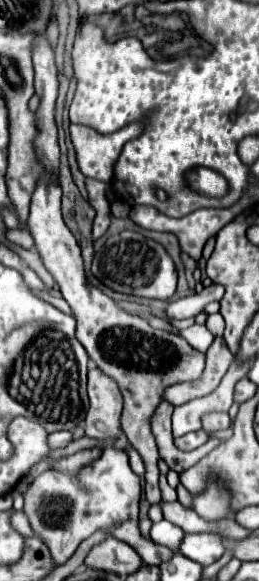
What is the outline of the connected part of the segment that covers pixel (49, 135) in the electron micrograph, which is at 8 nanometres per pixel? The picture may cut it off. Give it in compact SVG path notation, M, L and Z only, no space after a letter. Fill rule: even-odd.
M44 35L36 37L34 49L32 49L32 61L36 71L36 93L40 95L42 103L38 113L38 125L40 133L34 141L38 147L38 157L46 165L46 175L40 179L36 193L32 195L30 203L30 217L28 217L28 231L34 237L34 243L40 251L40 257L44 261L44 267L52 273L54 281L58 283L64 299L68 301L72 315L76 319L76 339L84 345L88 357L96 363L98 369L102 369L106 375L114 377L122 389L124 397L124 411L122 411L122 431L128 437L128 443L142 455L146 463L146 499L150 505L160 503L160 487L158 487L158 447L156 439L150 429L150 419L156 411L156 407L162 403L164 391L170 385L194 381L202 375L206 355L192 349L186 339L180 335L172 335L166 331L158 331L150 327L144 319L124 313L110 297L106 297L100 289L92 287L86 281L84 265L80 257L80 247L62 221L60 213L60 183L58 183L58 139L56 139L56 125L54 125L54 103L58 97L58 69L54 63L54 51Z

